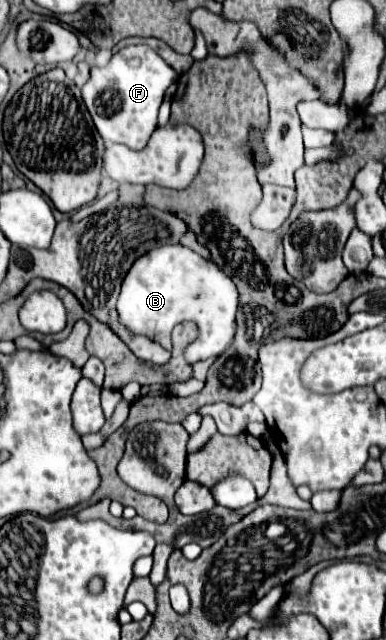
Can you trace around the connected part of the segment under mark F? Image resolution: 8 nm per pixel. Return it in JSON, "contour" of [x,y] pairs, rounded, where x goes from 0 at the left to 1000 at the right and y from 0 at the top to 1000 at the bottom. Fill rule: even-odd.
{"contour":[[[347,70],[295,83],[275,105],[238,105],[233,123],[212,136],[212,155],[275,223],[316,223],[337,233],[373,233],[399,202],[409,202],[409,170],[425,158],[425,145],[456,127],[461,114],[420,95],[404,80]]]}

